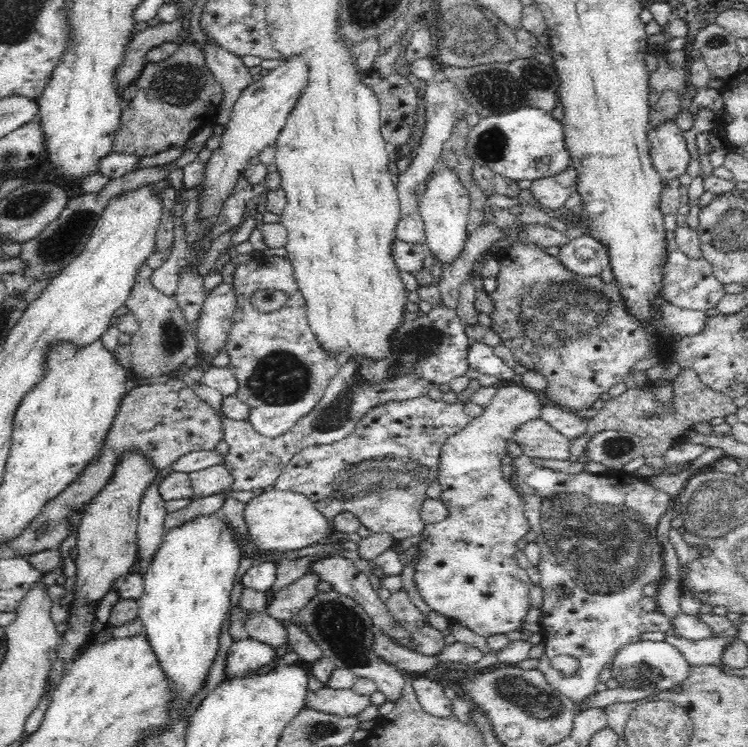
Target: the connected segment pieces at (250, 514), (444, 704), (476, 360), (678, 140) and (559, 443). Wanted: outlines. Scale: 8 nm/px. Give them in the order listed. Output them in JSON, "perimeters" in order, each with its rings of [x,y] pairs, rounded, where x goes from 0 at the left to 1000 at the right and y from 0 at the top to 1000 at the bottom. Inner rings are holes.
{"perimeters":[[[[353,657],[328,675],[326,696],[337,726],[350,738],[401,736],[429,727],[440,718],[437,693],[402,659]]],[[[552,906],[549,918],[564,948],[578,959],[600,960],[604,937],[594,928],[594,921],[567,906]]],[[[631,458],[623,479],[626,479],[627,493],[638,495],[642,501],[655,501],[667,509],[678,510],[683,510],[689,502],[687,495],[660,474],[658,465],[644,458]]],[[[900,159],[869,171],[866,187],[872,220],[888,244],[917,233],[917,225],[922,220],[922,203],[914,189],[914,175],[906,173]]],[[[722,558],[693,572],[684,589],[695,596],[706,614],[742,617],[761,616],[763,610],[762,589]]]]}

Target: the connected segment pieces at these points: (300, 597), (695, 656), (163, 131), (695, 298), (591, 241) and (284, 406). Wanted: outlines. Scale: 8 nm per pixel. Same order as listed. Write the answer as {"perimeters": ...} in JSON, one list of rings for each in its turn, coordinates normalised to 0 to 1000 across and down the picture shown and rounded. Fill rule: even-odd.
{"perimeters":[[[[417,764],[405,768],[390,782],[376,787],[361,799],[357,821],[378,834],[392,830],[402,814],[426,791],[428,770]]],[[[892,847],[888,858],[906,869],[924,892],[960,892],[965,889],[965,876],[979,862],[979,853],[940,854],[939,857],[920,857]]],[[[258,56],[241,59],[238,67],[218,83],[197,84],[179,111],[184,118],[182,129],[170,137],[163,150],[163,167],[158,171],[156,187],[152,190],[152,202],[158,205],[193,209],[245,195],[266,171],[279,167],[257,166],[251,161],[270,161],[270,163],[289,161],[299,131],[297,114],[275,87],[271,70],[262,64]]],[[[906,335],[890,343],[888,375],[885,375],[888,402],[909,412],[952,419],[968,394],[968,382],[955,369],[952,355],[940,343],[922,347]]],[[[789,315],[759,321],[745,344],[758,361],[774,369],[801,368],[816,351],[811,332]]],[[[361,343],[357,349],[336,345],[330,352],[316,353],[311,359],[314,364],[310,367],[310,380],[317,396],[317,407],[298,466],[307,478],[303,491],[318,510],[318,523],[314,530],[334,544],[330,565],[337,568],[346,581],[357,586],[377,584],[425,542],[436,518],[452,498],[456,482],[449,479],[449,475],[434,471],[421,455],[420,446],[410,432],[409,406],[394,380],[393,360],[388,347],[382,343]],[[350,387],[376,388],[385,395],[385,402],[374,415],[345,418],[337,410],[336,396]]]]}

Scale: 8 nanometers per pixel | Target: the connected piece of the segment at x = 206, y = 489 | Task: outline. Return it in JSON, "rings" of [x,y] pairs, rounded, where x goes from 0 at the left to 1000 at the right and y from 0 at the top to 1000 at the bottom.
{"rings":[[[290,622],[253,635],[259,664],[283,664],[310,651],[310,635],[298,624]]]}

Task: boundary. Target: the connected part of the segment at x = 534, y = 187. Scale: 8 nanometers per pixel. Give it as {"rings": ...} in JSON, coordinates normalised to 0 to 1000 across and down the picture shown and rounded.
{"rings":[[[738,236],[713,241],[706,253],[729,281],[754,281],[763,262],[763,252],[751,249]]]}

